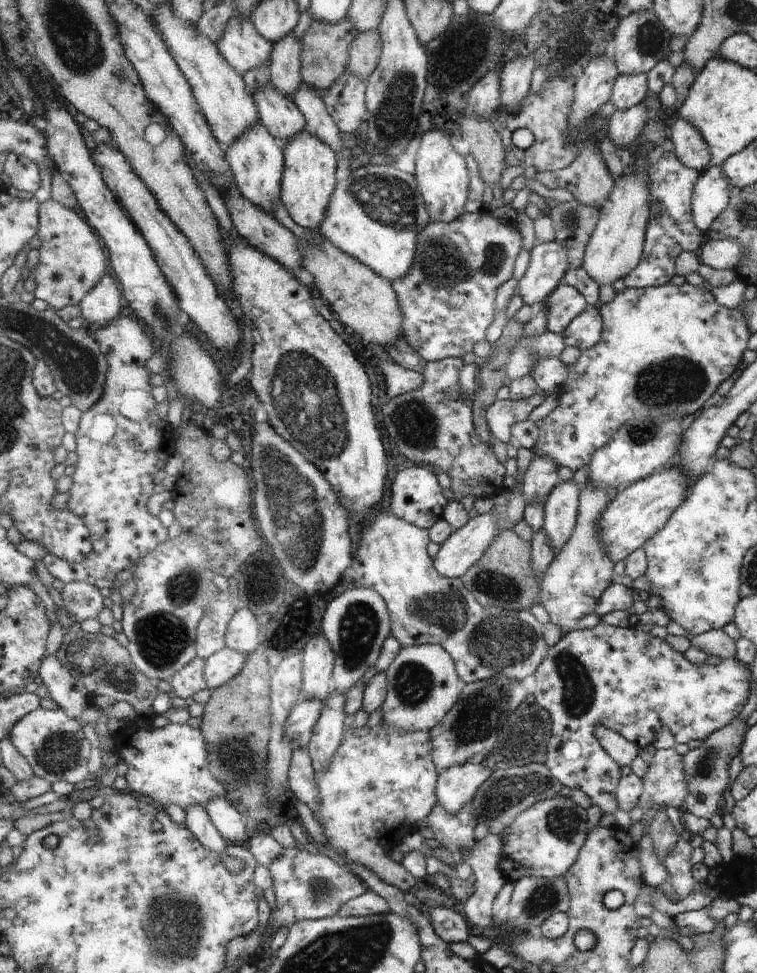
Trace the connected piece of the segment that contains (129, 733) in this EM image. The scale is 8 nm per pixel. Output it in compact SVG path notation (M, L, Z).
M143 720L126 721L126 725L113 738L116 750L127 764L127 791L132 794L162 807L171 804L183 810L195 804L205 805L213 798L226 797L225 786L211 772L208 744L200 728L171 723L151 728L145 726Z

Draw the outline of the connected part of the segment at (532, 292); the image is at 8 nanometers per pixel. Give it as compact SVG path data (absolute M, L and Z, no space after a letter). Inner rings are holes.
M540 242L534 246L528 267L518 284L523 304L542 304L564 282L565 272L572 268L570 264L569 252L561 242Z

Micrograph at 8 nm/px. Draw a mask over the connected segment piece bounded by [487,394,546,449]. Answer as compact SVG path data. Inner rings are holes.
M535 395L525 400L514 401L509 398L506 400L496 400L495 404L487 410L487 422L489 422L489 428L493 432L493 436L498 438L505 444L516 445L517 449L522 444L513 438L511 434L511 428L513 424L519 424L523 420L529 420L531 412L541 406L546 396ZM515 440L515 442L511 442Z

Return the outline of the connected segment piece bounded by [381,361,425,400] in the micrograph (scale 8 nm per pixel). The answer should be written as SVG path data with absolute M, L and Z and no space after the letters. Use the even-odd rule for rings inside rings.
M387 362L381 366L385 372L385 382L387 382L387 394L392 400L398 396L407 394L411 391L417 391L425 384L425 377L422 373L405 370L403 366L395 362Z

